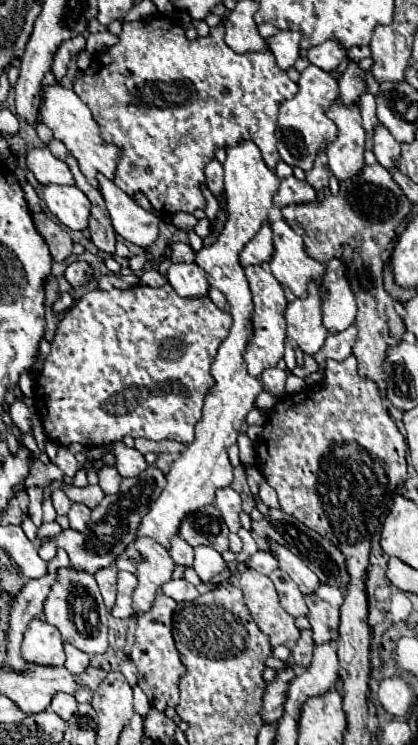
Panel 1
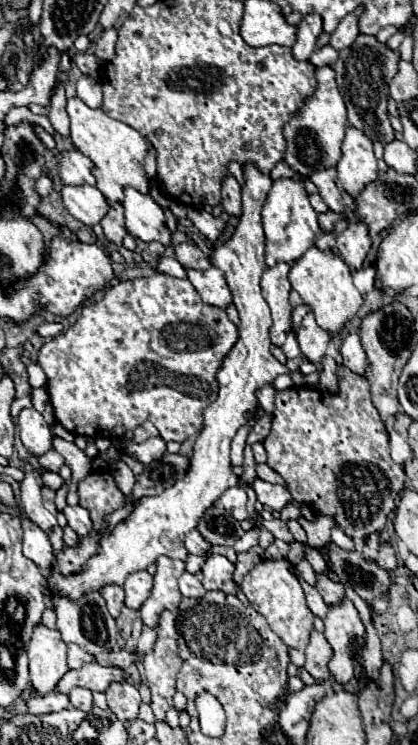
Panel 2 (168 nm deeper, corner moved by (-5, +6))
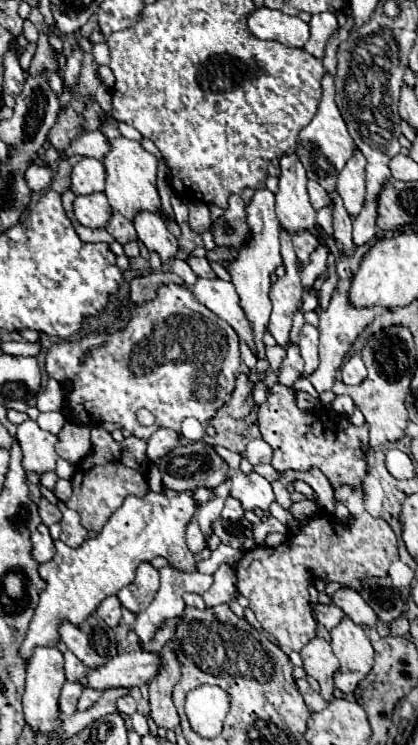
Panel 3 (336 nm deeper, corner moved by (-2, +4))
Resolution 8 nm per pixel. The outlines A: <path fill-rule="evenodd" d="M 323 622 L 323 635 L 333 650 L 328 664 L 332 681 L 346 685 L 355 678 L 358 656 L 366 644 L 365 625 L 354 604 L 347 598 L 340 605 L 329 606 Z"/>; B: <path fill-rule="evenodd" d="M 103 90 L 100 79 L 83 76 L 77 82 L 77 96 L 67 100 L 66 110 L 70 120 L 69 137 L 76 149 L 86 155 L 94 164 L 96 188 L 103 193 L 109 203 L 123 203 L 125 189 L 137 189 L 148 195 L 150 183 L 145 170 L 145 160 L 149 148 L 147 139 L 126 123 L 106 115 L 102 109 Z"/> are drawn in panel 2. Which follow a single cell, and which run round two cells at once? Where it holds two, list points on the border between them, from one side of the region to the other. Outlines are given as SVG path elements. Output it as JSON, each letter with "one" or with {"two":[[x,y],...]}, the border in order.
{"A":"one","B":{"two":[[77,97],[92,108],[101,108]]}}

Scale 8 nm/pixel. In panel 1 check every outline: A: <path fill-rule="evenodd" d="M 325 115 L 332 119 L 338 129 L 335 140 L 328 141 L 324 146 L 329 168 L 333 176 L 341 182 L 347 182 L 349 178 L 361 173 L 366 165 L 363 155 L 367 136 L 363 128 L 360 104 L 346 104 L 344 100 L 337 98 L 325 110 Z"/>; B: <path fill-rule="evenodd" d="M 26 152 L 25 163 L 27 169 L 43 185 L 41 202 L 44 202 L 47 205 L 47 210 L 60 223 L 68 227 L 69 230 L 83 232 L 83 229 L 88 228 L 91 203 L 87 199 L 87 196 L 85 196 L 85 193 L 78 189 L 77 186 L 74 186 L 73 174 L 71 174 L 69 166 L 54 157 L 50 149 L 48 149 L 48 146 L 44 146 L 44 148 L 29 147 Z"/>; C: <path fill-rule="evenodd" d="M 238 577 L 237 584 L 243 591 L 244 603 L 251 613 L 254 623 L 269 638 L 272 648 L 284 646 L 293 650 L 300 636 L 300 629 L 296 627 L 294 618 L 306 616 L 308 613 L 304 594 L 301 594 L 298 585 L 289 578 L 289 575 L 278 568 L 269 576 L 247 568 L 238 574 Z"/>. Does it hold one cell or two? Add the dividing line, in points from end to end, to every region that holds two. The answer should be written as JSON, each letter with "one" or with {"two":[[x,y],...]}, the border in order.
{"A":"one","B":{"two":[[43,185],[45,183],[73,185]]},"C":{"two":[[269,576],[277,593],[278,603],[293,618]]}}

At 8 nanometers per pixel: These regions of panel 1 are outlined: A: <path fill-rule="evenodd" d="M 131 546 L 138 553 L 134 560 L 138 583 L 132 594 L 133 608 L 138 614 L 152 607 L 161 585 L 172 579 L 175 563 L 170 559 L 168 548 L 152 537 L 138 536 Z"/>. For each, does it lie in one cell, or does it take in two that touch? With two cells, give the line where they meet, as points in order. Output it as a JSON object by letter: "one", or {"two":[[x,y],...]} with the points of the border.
{"A":"one"}

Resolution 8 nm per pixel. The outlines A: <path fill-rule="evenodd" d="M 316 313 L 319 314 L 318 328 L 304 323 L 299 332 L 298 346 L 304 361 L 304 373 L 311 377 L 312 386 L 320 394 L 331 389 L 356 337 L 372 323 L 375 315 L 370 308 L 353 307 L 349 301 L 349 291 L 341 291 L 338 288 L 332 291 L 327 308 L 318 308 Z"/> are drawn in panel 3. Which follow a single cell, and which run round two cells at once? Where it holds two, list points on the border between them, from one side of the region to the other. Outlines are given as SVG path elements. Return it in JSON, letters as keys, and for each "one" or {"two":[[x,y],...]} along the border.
{"A":{"two":[[318,328],[317,354],[319,362],[312,371],[311,376]]}}

